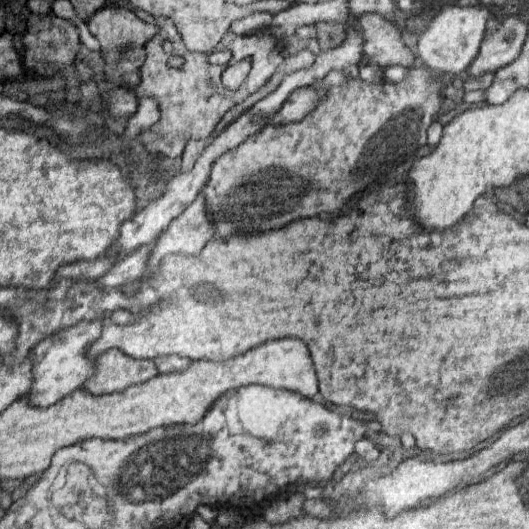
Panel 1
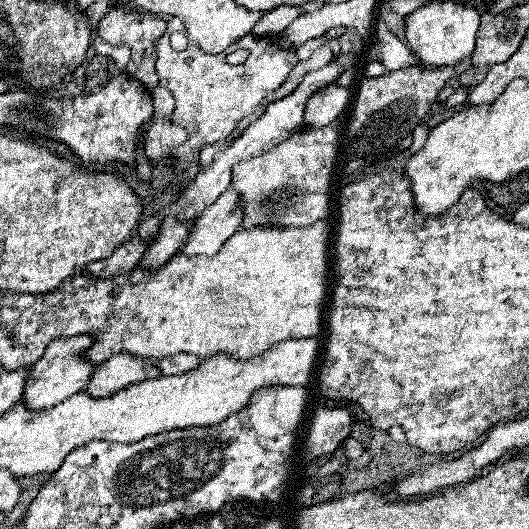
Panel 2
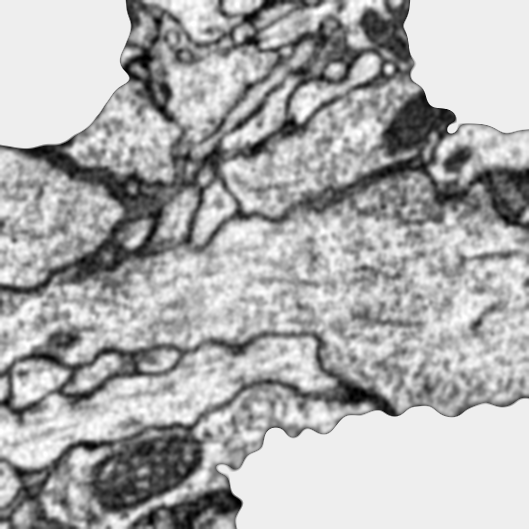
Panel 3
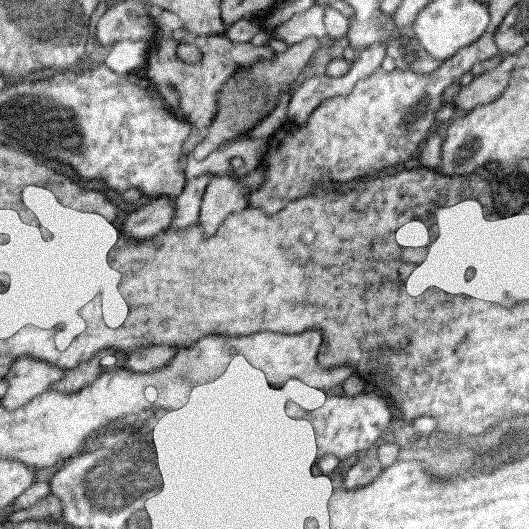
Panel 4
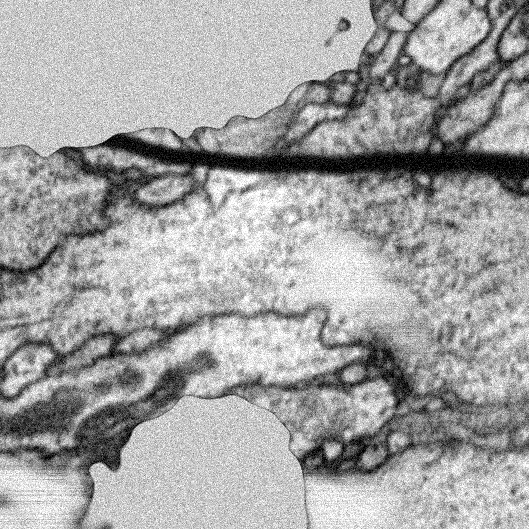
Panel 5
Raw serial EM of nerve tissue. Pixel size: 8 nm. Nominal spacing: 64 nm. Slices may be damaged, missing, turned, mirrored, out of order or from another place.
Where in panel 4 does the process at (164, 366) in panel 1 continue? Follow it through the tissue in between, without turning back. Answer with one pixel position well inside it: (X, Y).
(147, 359)

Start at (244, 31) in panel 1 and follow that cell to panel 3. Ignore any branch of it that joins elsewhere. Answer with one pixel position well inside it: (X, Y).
(268, 15)

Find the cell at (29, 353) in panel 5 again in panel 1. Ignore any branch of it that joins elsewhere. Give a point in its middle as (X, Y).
(59, 366)

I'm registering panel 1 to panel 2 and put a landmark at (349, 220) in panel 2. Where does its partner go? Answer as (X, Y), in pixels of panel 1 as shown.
(372, 223)

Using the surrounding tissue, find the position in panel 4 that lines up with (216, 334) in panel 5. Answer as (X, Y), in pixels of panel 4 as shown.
(214, 350)

